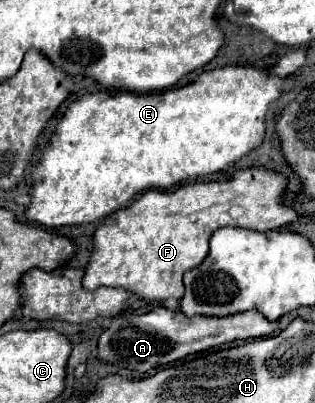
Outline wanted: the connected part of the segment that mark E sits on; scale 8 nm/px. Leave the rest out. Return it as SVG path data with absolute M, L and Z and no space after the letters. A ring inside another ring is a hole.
M223 66L201 72L191 84L181 88L167 88L149 94L85 94L69 104L57 126L57 134L51 138L51 144L45 148L41 162L31 174L35 182L31 204L27 208L27 220L47 228L91 224L127 206L143 190L173 190L179 184L219 174L263 142L269 104L293 88L297 88L295 80L289 76L273 76L267 68Z

